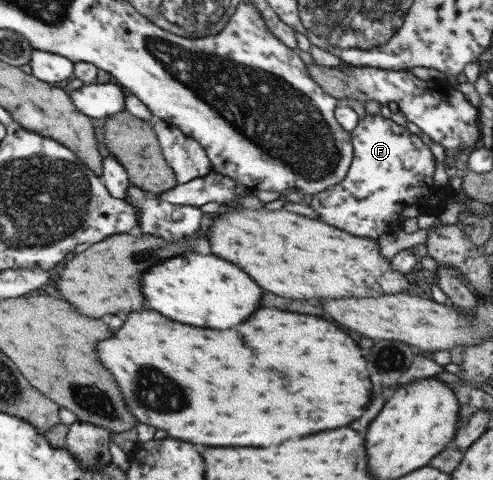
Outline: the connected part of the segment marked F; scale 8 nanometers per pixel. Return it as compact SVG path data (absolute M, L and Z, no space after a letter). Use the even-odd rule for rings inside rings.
M370 115L358 120L356 128L351 131L352 145L354 149L353 162L348 173L340 183L324 189L322 192L312 194L310 207L318 213L318 221L324 221L332 227L338 227L342 231L348 231L358 237L370 237L378 242L380 237L402 229L403 222L407 218L402 217L402 211L406 207L418 207L426 210L434 216L439 216L446 205L454 201L456 195L448 186L438 187L434 183L434 171L436 171L436 158L427 140L410 132L408 128L398 125L391 118L379 115Z

